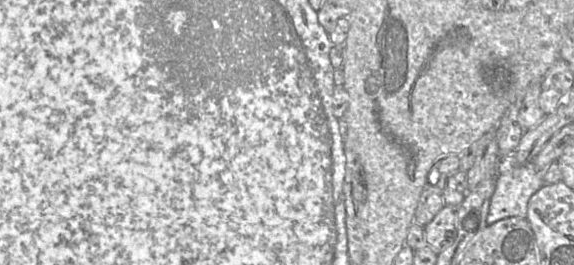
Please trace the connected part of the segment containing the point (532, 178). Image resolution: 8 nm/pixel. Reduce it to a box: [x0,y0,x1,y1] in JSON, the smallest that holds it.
[487,159,544,225]

